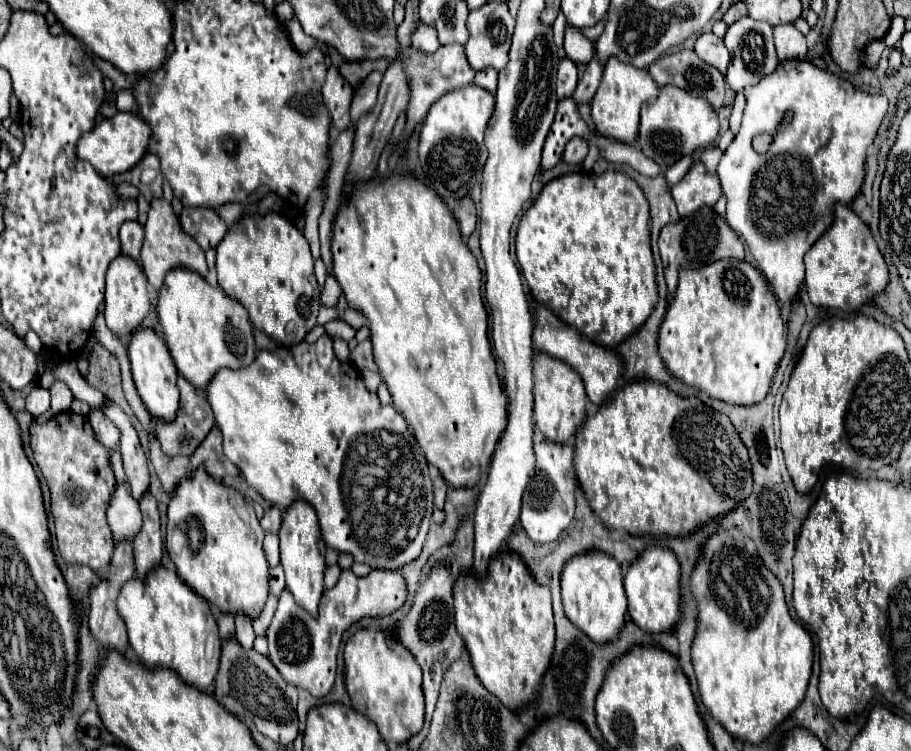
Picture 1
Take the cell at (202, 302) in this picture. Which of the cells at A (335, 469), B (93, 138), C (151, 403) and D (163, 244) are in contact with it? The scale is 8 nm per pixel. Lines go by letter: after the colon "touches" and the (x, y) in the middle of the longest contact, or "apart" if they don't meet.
A: touches (232, 368)
B: apart
C: touches (171, 355)
D: touches (183, 267)

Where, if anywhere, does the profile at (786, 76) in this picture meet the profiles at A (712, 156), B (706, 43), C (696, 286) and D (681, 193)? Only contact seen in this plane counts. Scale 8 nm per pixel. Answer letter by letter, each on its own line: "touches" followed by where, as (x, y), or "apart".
A: touches (718, 163)
B: apart
C: touches (768, 284)
D: touches (720, 184)

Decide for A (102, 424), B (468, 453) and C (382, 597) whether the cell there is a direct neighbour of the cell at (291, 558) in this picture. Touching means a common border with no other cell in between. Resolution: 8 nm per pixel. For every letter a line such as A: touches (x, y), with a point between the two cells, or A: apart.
A: apart
B: apart
C: touches (303, 607)

